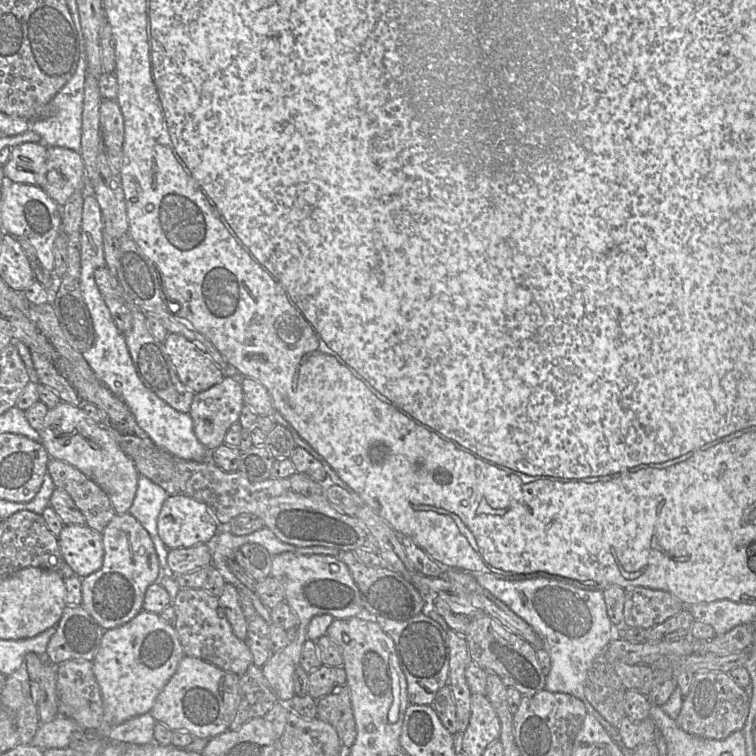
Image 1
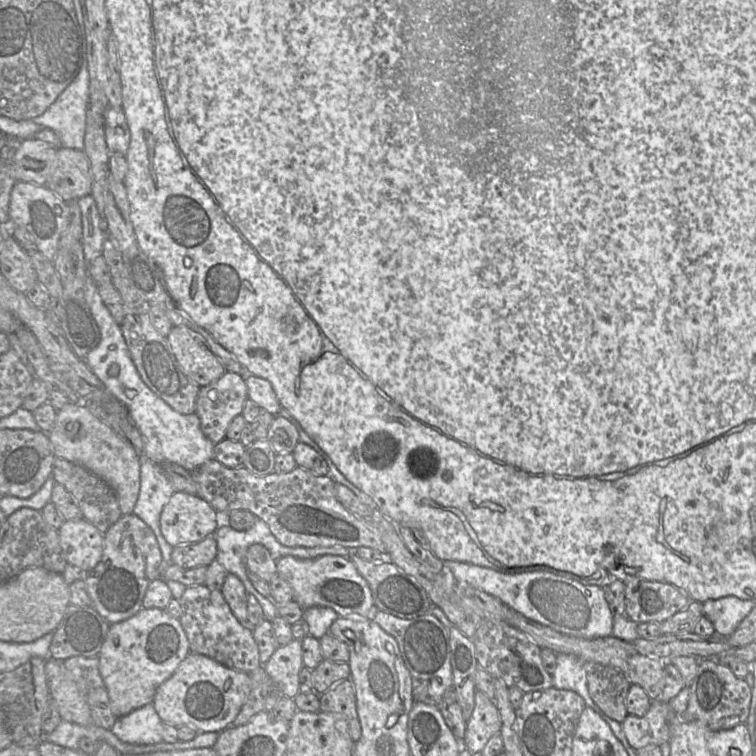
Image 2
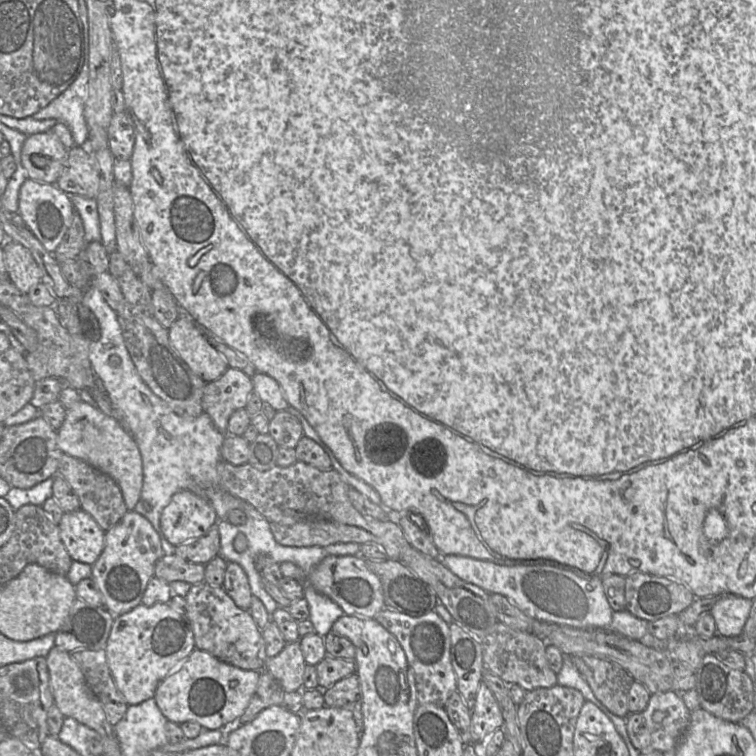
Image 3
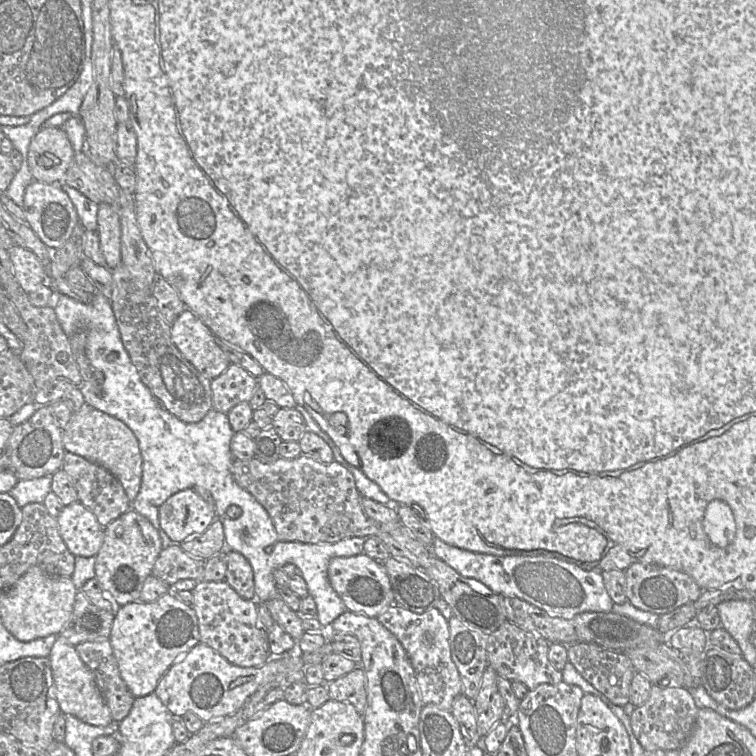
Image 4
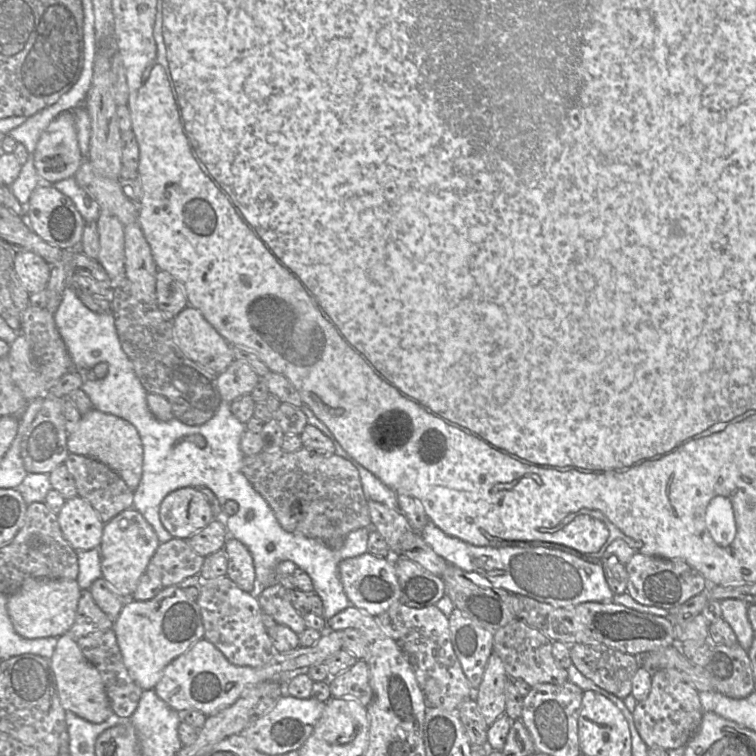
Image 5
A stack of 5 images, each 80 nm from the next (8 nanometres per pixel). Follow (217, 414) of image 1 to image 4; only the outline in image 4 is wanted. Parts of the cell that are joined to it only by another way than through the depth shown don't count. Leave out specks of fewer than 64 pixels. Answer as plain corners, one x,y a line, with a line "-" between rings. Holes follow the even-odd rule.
230,363
226,371
211,380
212,409
227,414
237,404
249,402
257,386
257,378

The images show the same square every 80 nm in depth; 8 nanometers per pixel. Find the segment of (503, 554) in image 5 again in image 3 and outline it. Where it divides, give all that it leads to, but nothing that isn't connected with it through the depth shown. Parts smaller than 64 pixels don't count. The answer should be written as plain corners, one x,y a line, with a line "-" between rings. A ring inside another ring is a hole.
439,554
436,560
463,581
488,593
507,597
520,610
539,621
578,629
607,629
611,626
614,611
608,603
600,578
586,579
573,571
552,566
504,566
460,555

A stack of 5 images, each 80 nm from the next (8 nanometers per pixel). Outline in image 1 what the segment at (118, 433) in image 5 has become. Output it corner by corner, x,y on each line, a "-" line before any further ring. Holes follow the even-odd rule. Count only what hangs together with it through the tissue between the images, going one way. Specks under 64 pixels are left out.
60,402
49,409
39,431
40,442
51,459
64,461
86,475
108,495
117,515
129,512
137,491
139,472
110,434
95,423
82,406

